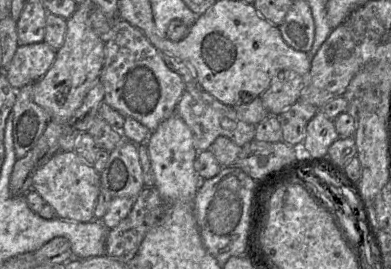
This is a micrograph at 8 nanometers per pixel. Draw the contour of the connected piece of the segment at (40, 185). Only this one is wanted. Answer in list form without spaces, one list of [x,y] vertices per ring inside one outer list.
[[[72,150],[56,152],[36,170],[31,185],[31,189],[52,207],[56,217],[81,223],[94,220],[100,187],[100,173]]]

